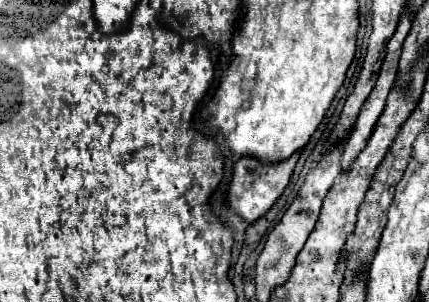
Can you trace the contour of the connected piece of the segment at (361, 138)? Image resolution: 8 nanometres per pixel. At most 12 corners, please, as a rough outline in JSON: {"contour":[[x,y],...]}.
{"contour":[[402,17],[378,81],[344,143],[342,171],[348,173],[366,147],[396,79],[402,41],[410,19]]}

